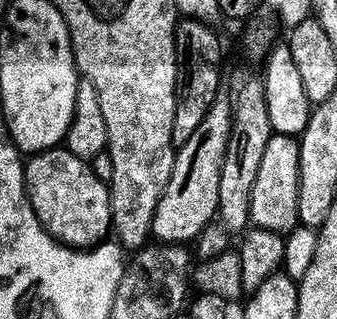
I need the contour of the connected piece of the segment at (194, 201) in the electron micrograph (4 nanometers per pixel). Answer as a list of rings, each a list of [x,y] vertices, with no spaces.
[[[217,102],[209,111],[208,117],[199,126],[197,132],[184,148],[179,149],[176,154],[176,165],[174,174],[170,178],[170,186],[162,198],[162,202],[156,211],[153,237],[164,246],[188,246],[200,239],[201,234],[214,223],[214,214],[219,213],[218,186],[222,183],[222,162],[228,149],[228,141],[232,135],[233,105]]]

